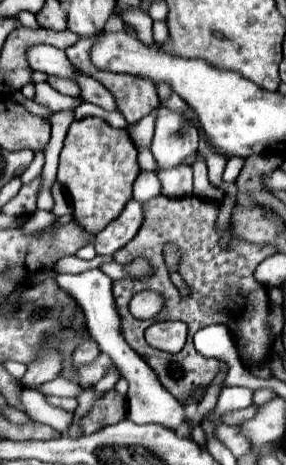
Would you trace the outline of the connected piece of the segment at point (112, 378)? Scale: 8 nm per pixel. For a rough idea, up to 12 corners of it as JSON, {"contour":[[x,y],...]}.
{"contour":[[107,373],[93,389],[97,397],[111,391],[119,381],[117,373]]}

